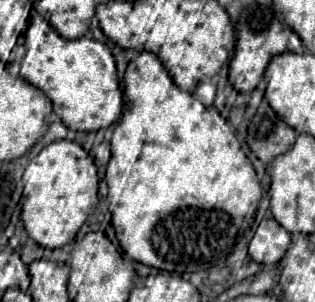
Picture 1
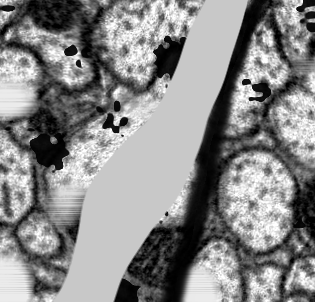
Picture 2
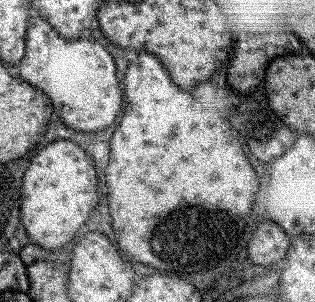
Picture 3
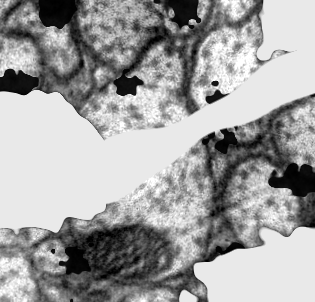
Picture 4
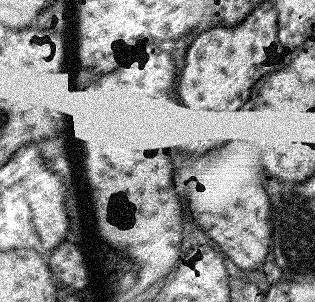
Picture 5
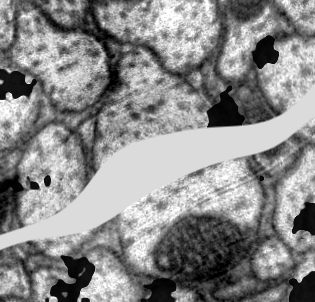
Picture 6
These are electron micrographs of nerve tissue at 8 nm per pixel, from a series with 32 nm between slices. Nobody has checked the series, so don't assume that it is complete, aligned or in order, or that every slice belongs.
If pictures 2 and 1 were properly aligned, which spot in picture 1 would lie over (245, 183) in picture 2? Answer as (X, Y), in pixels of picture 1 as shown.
(71, 175)

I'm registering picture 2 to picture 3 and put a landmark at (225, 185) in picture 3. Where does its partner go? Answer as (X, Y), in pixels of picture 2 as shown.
(78, 175)

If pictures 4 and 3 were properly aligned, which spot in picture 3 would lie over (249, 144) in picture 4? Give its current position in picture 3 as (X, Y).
(72, 128)

